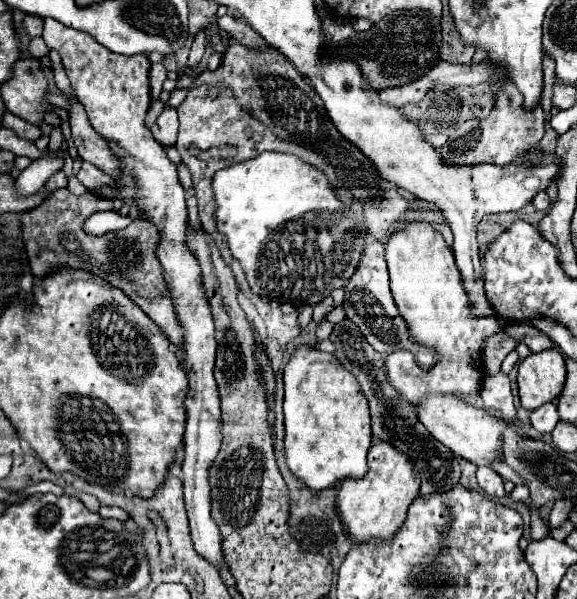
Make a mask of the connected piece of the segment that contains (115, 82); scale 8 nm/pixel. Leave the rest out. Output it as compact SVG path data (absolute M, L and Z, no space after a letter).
M44 19L46 45L58 49L62 55L62 65L66 75L72 81L78 101L84 105L90 125L106 141L118 145L112 149L122 159L122 171L126 171L126 183L116 183L124 203L138 203L148 215L150 223L158 227L162 241L158 247L158 259L166 271L166 281L178 311L178 319L184 327L184 367L190 381L190 391L186 397L186 433L184 433L184 461L182 461L182 483L184 483L184 501L186 513L190 519L190 537L194 549L216 569L226 569L226 559L222 553L222 535L216 521L210 515L210 481L208 469L216 459L222 445L222 417L220 417L220 397L218 385L214 381L214 357L216 357L216 339L214 339L214 321L210 315L208 299L200 287L200 267L194 255L186 249L184 237L188 229L188 211L184 201L184 187L178 179L176 165L168 159L164 147L152 137L144 125L144 115L150 107L150 61L146 55L118 55L106 51L84 31L70 29L54 19Z

